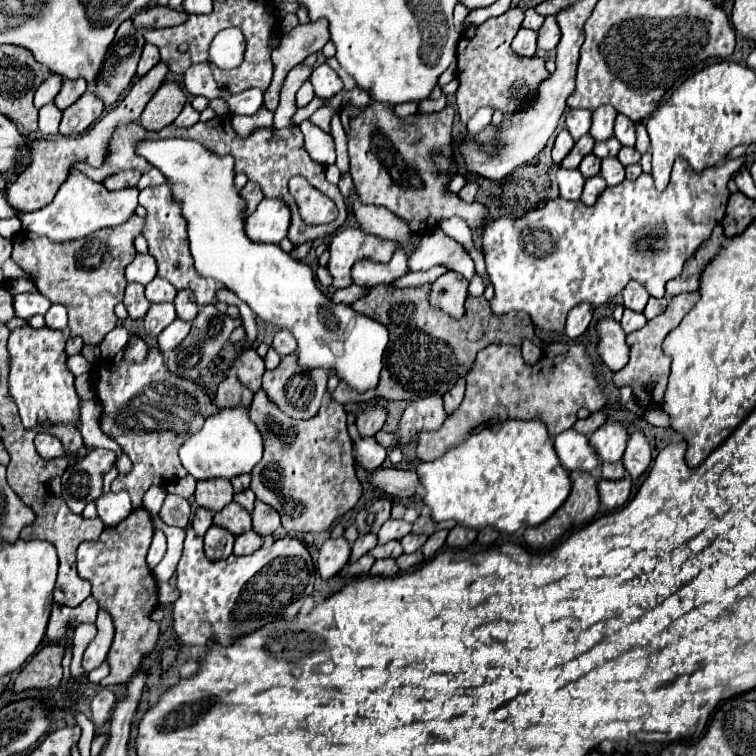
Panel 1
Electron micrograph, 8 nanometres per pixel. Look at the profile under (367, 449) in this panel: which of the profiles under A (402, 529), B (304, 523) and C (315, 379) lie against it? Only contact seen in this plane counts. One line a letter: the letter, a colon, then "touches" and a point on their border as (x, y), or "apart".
A: apart
B: touches (353, 444)
C: apart

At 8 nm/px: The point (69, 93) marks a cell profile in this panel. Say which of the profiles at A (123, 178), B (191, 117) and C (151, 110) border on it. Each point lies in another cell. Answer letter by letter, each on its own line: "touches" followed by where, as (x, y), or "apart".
A: apart
B: apart
C: apart

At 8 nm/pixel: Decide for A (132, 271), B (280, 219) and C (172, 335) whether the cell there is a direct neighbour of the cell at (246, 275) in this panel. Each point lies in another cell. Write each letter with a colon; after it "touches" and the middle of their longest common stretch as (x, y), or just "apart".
A: apart
B: touches (255, 241)
C: apart

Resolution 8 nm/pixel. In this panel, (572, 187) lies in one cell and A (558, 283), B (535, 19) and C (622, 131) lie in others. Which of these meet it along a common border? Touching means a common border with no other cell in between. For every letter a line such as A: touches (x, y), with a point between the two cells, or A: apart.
A: touches (569, 199)
B: apart
C: apart

